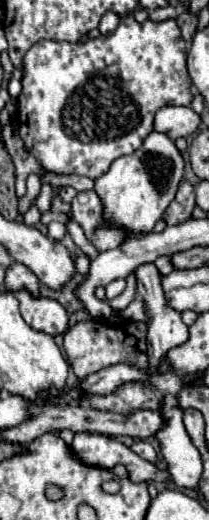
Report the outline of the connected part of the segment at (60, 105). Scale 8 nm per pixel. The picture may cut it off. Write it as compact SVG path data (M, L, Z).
M125 16L113 34L85 44L41 40L25 54L23 68L23 92L17 98L17 132L25 148L53 174L99 178L115 158L131 154L141 146L141 138L153 130L153 118L159 108L169 104L189 106L193 100L193 84L185 66L185 42L173 18L163 22L135 22L133 16Z

